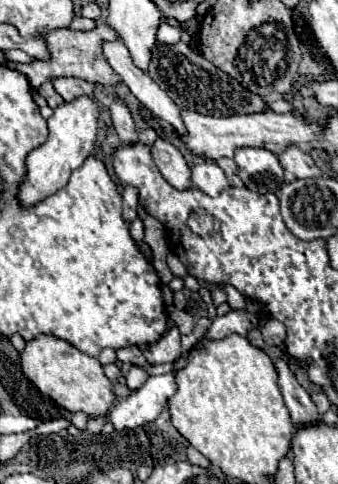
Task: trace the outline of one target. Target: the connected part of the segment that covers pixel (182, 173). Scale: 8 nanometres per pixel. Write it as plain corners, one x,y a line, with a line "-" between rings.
157,137
157,141
151,145
151,155
155,165
159,167
161,175
175,187
175,189
189,189
191,183
191,169
187,161
183,159
181,151
171,145
169,141

